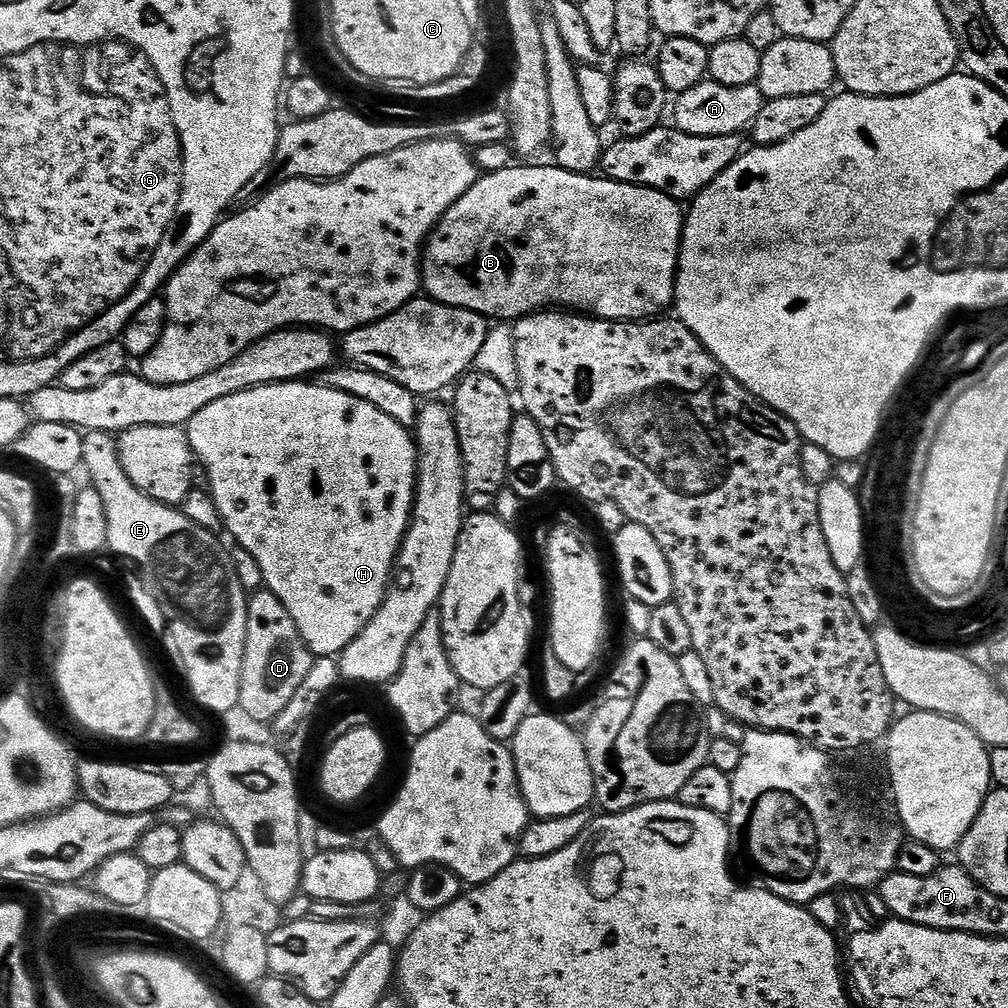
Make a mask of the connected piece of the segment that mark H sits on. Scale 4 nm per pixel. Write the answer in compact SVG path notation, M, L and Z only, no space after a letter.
M287 380L285 384L263 384L257 388L242 390L238 394L230 394L230 398L218 398L218 402L210 402L210 406L198 410L198 414L190 418L186 431L193 457L209 475L210 491L224 520L226 532L236 539L235 543L239 547L252 555L254 562L258 562L262 569L264 588L274 593L278 602L282 602L282 606L290 610L290 618L294 618L294 626L298 626L298 634L302 634L302 642L306 642L313 657L339 657L340 651L350 646L350 642L354 642L354 638L362 634L370 618L374 618L378 606L384 600L384 593L390 587L396 555L400 552L400 544L408 532L412 506L416 503L415 474L418 453L413 433L398 426L394 418L384 414L377 406L342 390L304 380Z

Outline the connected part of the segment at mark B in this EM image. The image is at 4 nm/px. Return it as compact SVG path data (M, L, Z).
M513 166L506 170L489 172L477 178L474 186L470 186L470 190L466 190L466 194L462 194L462 198L458 198L458 202L454 202L454 206L450 206L450 210L446 210L444 217L436 223L428 243L424 245L422 288L431 299L440 304L474 310L489 318L497 316L495 319L500 322L515 322L522 316L531 316L533 312L541 310L552 310L557 306L564 310L575 310L580 314L591 314L602 320L639 322L645 318L656 318L663 313L660 311L667 304L669 307L673 303L676 295L676 267L680 257L680 239L685 215L685 209L677 201L658 190L633 184L619 184L616 180L601 178L596 174L571 172L555 166L549 168Z

